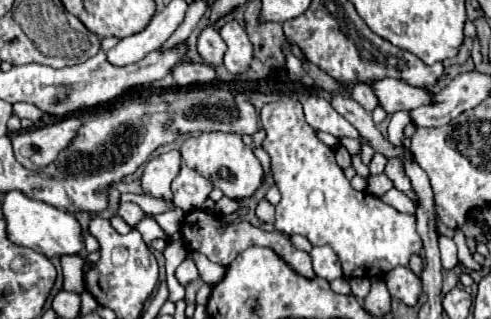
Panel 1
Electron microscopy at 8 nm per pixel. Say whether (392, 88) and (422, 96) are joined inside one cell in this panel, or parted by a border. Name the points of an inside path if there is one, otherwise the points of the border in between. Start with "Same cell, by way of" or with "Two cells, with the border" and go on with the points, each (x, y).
Same cell, by way of (405, 97)

